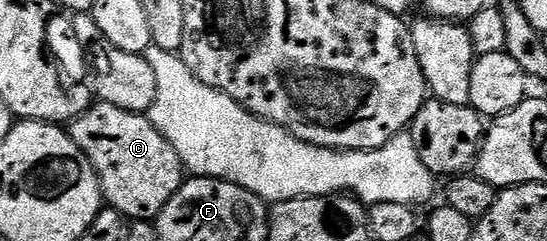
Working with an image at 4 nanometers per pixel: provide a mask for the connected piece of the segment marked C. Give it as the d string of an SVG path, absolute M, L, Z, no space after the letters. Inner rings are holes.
M104 101L92 104L70 122L73 143L93 163L103 188L104 202L121 211L132 222L154 222L160 211L173 199L185 180L183 161L173 151L169 139L153 127L150 116L130 113Z

